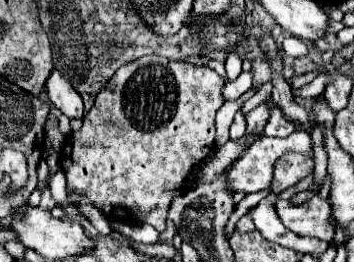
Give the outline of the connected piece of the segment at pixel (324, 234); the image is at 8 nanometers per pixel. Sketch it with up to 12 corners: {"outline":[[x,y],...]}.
{"outline":[[319,189],[305,203],[275,199],[283,225],[331,241],[329,203]]}

